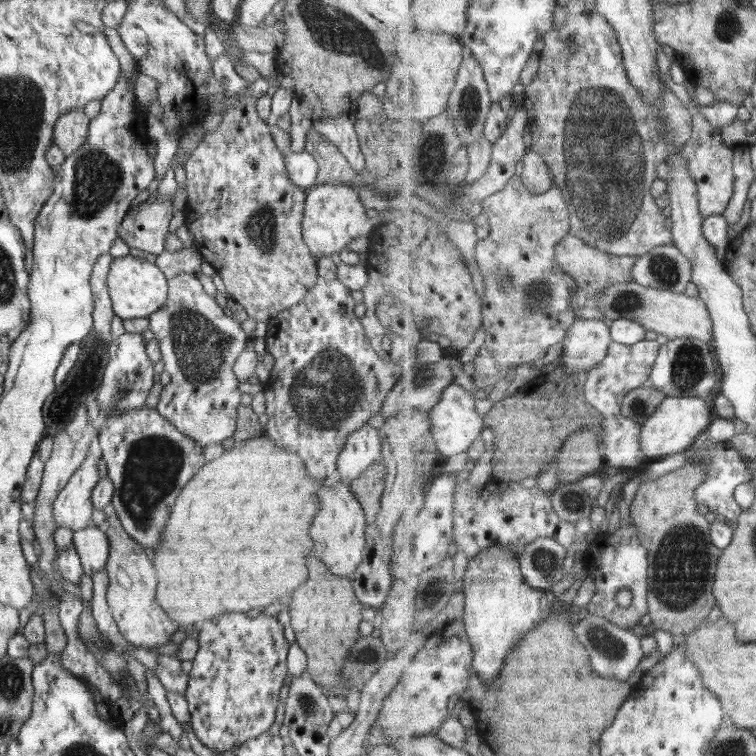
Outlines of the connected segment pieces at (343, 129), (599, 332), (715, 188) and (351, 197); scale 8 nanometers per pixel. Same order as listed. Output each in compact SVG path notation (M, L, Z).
M346 110L341 115L314 118L311 128L320 132L322 136L337 146L354 171L359 172L364 168L364 156L360 152L358 138L356 138L356 131L354 130L356 122L349 118L349 110Z
M579 318L563 342L562 365L569 372L592 370L606 360L615 341L610 320Z
M690 102L690 111L695 114L694 136L684 146L692 166L692 173L700 186L700 198L703 199L702 214L725 214L736 194L736 172L734 172L734 148L725 141L723 130L710 122L706 112L696 102Z
M324 183L314 185L305 198L304 216L302 219L302 241L310 249L311 256L319 259L333 252L348 247L361 234L373 234L377 221L366 215L364 204L358 197L358 191L346 183Z

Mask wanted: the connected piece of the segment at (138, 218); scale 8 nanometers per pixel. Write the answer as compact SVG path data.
M156 196L128 210L119 228L118 237L130 248L159 255L170 235L169 224L174 218L172 201Z

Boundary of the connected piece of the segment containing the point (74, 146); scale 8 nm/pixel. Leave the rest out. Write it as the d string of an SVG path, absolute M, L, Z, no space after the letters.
M74 107L54 123L54 143L62 149L64 156L72 155L88 139L90 118L83 107Z

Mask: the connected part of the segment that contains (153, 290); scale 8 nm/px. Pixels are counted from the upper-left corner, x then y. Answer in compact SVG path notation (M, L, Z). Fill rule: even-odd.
M128 254L113 257L107 276L107 287L114 314L118 318L144 319L164 306L168 280L156 263Z

